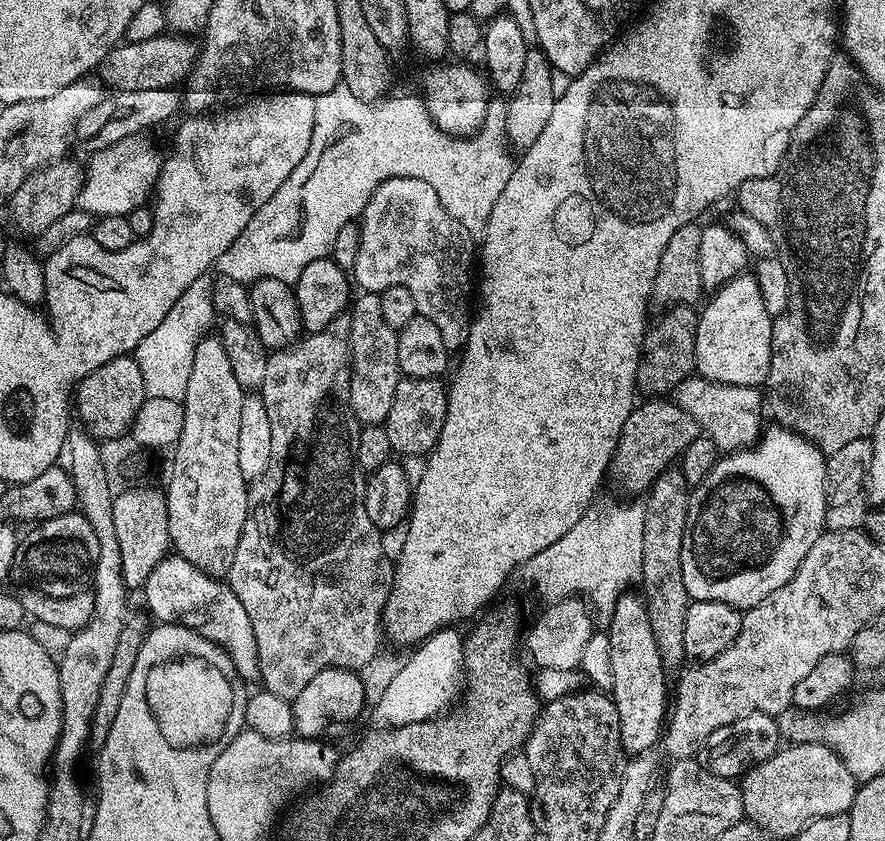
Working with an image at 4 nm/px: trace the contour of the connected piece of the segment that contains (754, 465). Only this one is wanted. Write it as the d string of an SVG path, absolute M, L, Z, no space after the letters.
M779 426L765 427L761 437L750 448L742 448L738 452L730 452L721 455L716 464L706 474L706 478L701 484L695 485L691 489L688 498L688 513L686 514L685 536L682 538L682 577L692 600L709 600L710 602L726 602L732 608L747 610L758 606L762 598L774 594L778 586L786 586L790 578L799 570L801 562L810 554L810 546L818 542L818 538L826 531L824 519L826 518L826 463L825 453L820 452L806 438L799 436L791 428Z

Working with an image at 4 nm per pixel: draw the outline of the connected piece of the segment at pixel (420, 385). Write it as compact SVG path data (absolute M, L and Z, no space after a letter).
M404 376L398 382L398 390L394 390L394 403L390 406L390 414L386 414L383 426L390 438L390 446L397 457L427 457L436 449L440 441L442 426L448 413L448 388L440 378L414 378Z

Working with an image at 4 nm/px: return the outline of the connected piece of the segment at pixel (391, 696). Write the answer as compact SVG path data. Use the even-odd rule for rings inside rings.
M452 626L440 628L433 636L427 636L415 647L413 652L416 653L412 657L407 657L403 661L400 672L391 680L380 703L375 705L374 712L381 720L381 725L395 726L435 720L457 703L466 680L466 673L464 640L456 631L457 629Z

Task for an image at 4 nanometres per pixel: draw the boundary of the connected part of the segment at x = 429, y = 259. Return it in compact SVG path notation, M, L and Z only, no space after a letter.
M390 178L379 184L358 217L358 227L358 258L350 269L355 283L360 283L363 291L377 294L390 286L406 286L414 298L417 313L438 326L438 334L442 334L449 353L459 353L468 340L470 309L474 304L474 269L478 264L478 244L470 230L448 213L434 186L422 182L422 178Z

